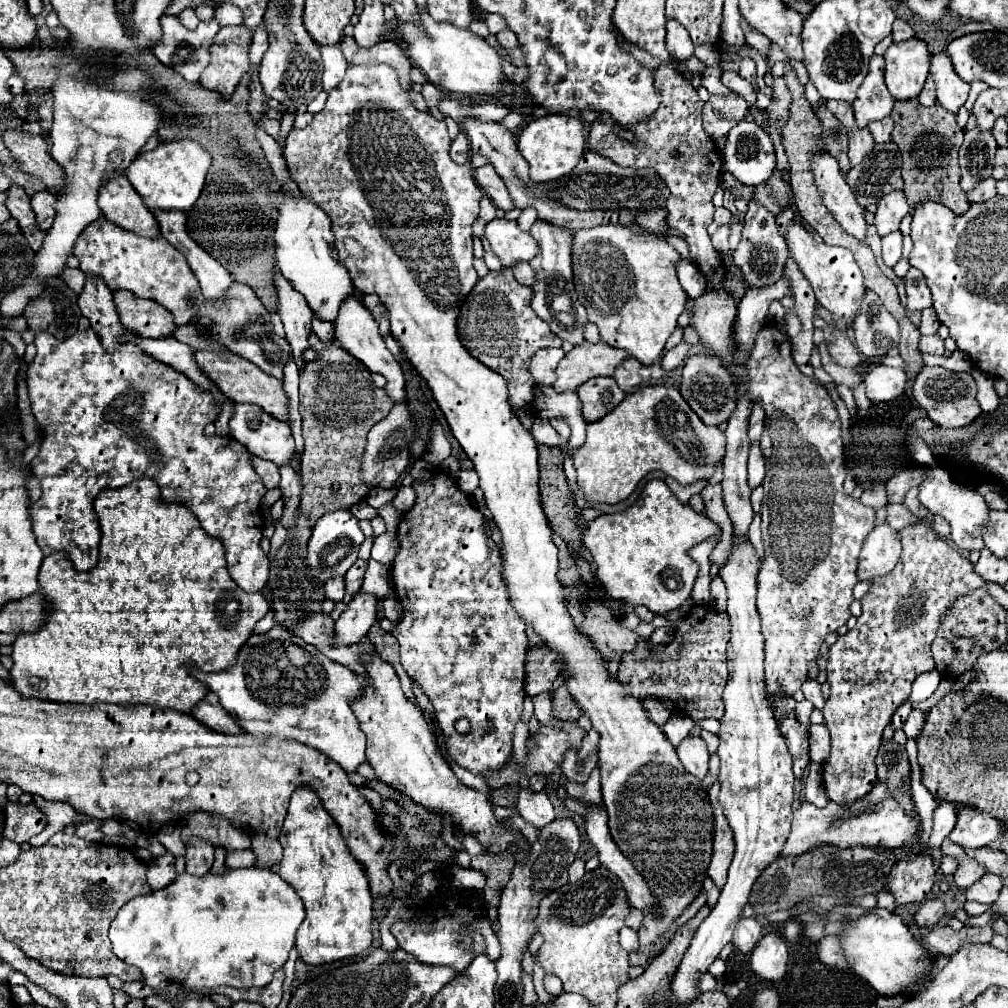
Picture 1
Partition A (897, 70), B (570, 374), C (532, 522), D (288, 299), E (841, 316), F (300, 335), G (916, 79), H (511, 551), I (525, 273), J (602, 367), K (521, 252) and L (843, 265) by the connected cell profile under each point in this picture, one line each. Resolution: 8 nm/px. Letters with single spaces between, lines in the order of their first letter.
A G
B J
C H
D F
E L
I
K

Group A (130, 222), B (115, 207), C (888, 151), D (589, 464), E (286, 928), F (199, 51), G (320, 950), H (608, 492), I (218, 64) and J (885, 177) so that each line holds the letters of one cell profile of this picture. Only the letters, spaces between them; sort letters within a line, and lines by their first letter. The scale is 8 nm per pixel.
A B
C J
D H
E
F
G
I

